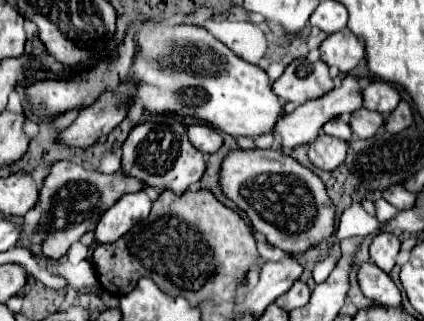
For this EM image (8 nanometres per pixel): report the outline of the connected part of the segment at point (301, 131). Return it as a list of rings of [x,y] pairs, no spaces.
[[[346,76],[342,80],[342,84],[334,90],[330,90],[328,94],[324,94],[320,100],[308,100],[308,104],[302,104],[298,106],[294,112],[290,114],[284,114],[278,118],[272,134],[280,138],[280,148],[282,150],[294,150],[296,146],[302,146],[302,144],[310,144],[318,138],[318,132],[320,128],[332,120],[332,118],[338,118],[338,116],[344,116],[344,114],[352,114],[356,108],[362,106],[362,96],[360,96],[360,84],[358,84],[358,78],[354,76]]]

